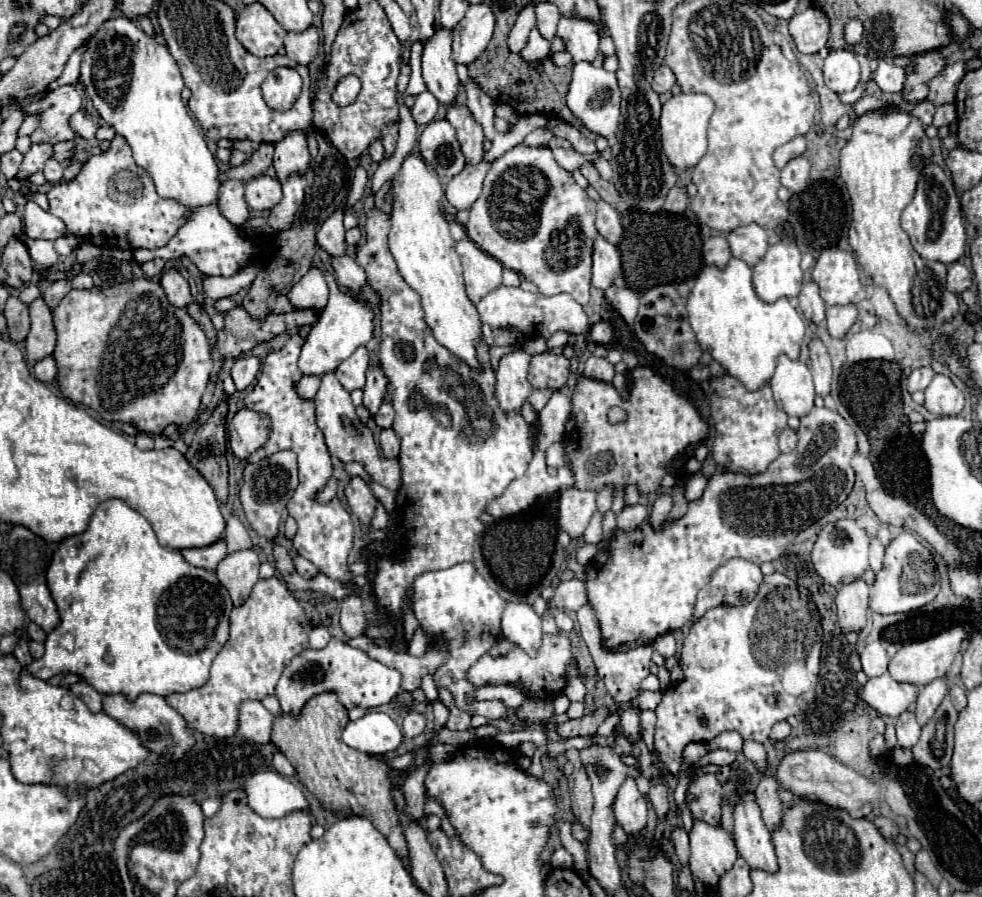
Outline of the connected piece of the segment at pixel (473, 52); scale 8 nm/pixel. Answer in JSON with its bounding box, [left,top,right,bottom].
[453,4,495,64]

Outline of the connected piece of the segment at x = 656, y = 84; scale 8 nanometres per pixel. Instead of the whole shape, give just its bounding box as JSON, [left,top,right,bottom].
[653,66,675,94]

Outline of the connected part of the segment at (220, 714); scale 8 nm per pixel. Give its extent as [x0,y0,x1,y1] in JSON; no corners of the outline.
[165,578,309,738]

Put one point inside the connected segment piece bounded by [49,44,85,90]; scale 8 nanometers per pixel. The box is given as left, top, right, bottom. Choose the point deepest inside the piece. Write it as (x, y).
(71, 73)

